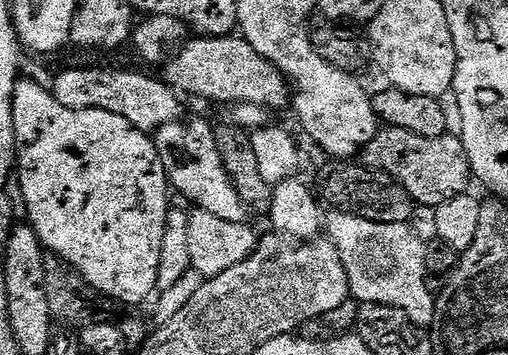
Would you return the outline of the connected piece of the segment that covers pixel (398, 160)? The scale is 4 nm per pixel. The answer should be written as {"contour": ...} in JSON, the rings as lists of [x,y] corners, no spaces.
{"contour":[[[381,128],[364,150],[365,162],[380,172],[388,173],[407,188],[417,206],[443,208],[461,195],[467,194],[474,183],[471,159],[461,136],[448,133],[443,137],[416,135],[405,128]]]}

